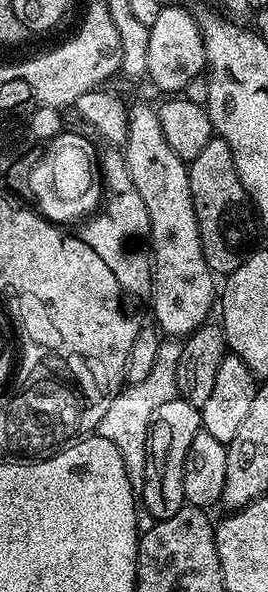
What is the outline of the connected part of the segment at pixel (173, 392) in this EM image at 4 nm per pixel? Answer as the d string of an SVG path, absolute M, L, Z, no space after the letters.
M163 340L156 351L156 363L152 366L150 374L140 383L126 385L122 392L116 395L116 399L112 399L112 407L104 411L104 419L100 419L96 430L97 436L116 443L116 451L120 451L124 459L124 467L128 471L128 479L136 491L141 490L144 483L146 444L152 411L156 411L160 403L168 403L178 397L176 363L180 359L181 350L181 344L177 340Z

